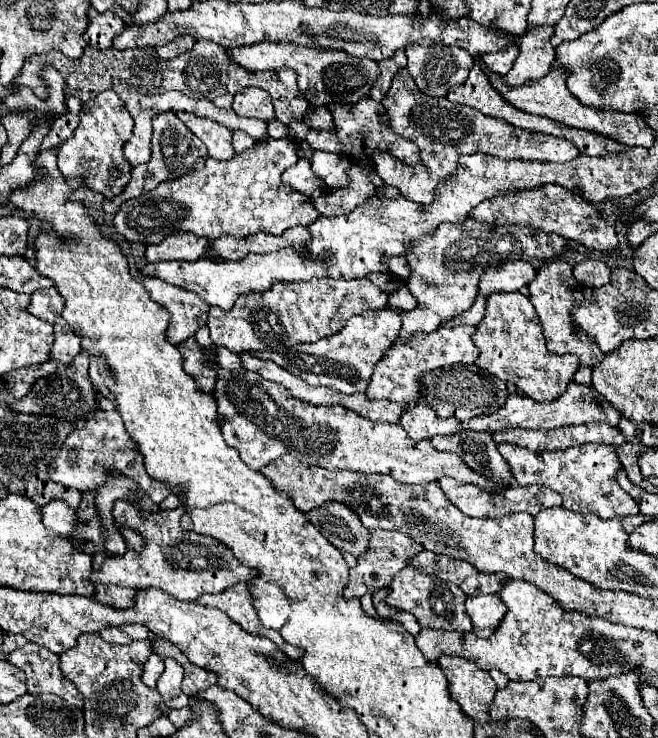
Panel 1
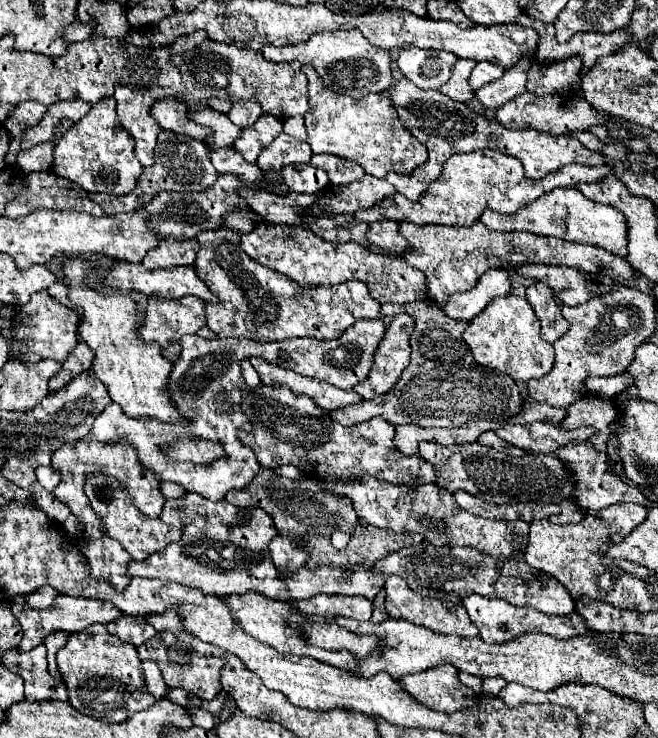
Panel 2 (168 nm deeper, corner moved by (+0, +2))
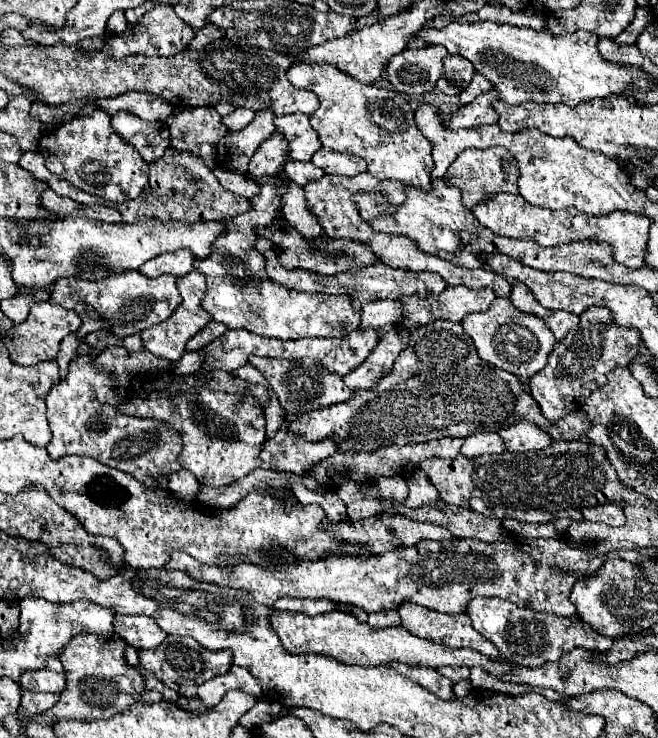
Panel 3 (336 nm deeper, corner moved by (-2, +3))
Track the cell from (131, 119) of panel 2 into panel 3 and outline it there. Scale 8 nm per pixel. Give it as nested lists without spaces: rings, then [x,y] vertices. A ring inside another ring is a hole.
[[[119,111],[111,115],[111,125],[121,137],[135,145],[135,149],[147,163],[157,161],[169,145],[169,133],[165,123],[143,121],[141,117]]]

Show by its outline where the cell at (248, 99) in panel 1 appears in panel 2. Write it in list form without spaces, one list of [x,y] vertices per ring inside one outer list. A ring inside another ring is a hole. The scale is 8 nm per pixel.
[[[237,102],[232,105],[227,116],[239,128],[247,128],[261,116],[261,106],[257,106],[257,102]]]

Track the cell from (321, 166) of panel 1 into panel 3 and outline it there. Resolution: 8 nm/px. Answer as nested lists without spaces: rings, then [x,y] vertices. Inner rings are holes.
[[[319,149],[311,161],[313,161],[313,165],[321,167],[329,175],[353,177],[367,169],[367,165],[361,157],[351,155],[351,153],[335,153],[335,151],[327,151],[327,149]]]

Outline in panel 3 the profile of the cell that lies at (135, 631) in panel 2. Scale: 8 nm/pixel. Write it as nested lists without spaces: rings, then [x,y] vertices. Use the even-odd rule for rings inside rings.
[[[115,615],[115,633],[135,649],[155,649],[167,637],[147,615]]]

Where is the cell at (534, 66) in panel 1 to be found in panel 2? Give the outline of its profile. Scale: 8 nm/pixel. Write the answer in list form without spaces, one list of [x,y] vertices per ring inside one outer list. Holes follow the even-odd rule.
[[[517,66],[517,70],[507,70],[503,78],[499,78],[497,82],[481,86],[481,90],[475,92],[475,98],[481,102],[485,110],[495,110],[523,92],[525,92],[525,66]]]

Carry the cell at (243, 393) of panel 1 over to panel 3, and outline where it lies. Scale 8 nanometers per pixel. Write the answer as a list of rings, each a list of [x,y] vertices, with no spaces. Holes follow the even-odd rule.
[[[283,417],[275,437],[265,439],[261,449],[261,461],[269,469],[303,473],[311,465],[333,457],[339,449],[333,441],[303,441],[299,433],[289,433],[289,419]]]

